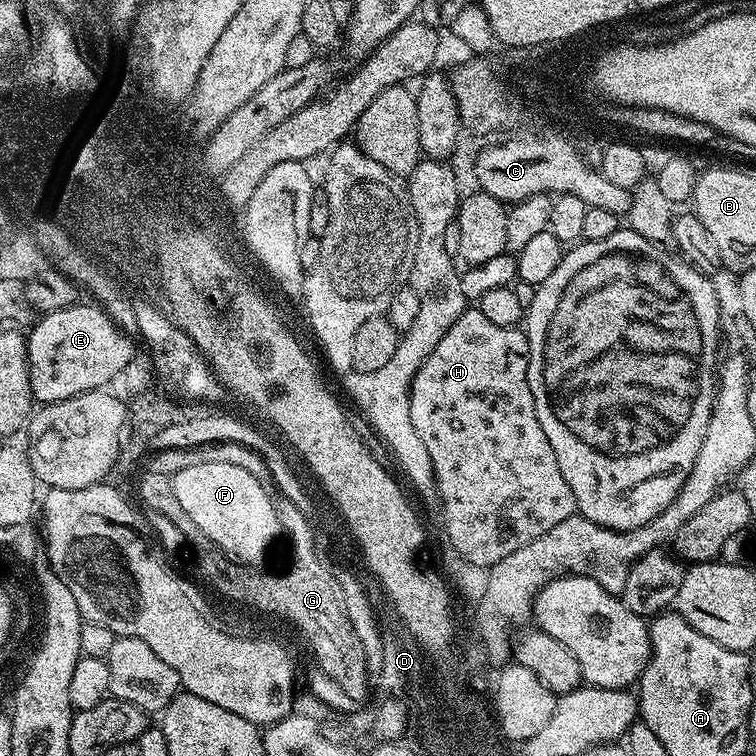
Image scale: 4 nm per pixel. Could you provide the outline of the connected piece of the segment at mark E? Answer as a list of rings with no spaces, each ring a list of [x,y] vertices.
[[[77,302],[68,308],[45,312],[31,325],[27,333],[28,373],[33,401],[41,405],[57,404],[83,392],[94,392],[108,386],[120,371],[127,369],[132,360],[130,336],[111,319],[104,308],[95,303]]]

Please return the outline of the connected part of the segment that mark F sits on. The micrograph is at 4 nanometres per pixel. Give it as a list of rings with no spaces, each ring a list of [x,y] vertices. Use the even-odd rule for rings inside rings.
[[[207,458],[200,465],[186,466],[172,475],[174,498],[182,510],[194,518],[194,526],[201,537],[213,540],[215,547],[225,556],[243,565],[259,565],[260,559],[282,536],[273,497],[268,496],[258,478],[249,471],[229,463],[215,463]]]

